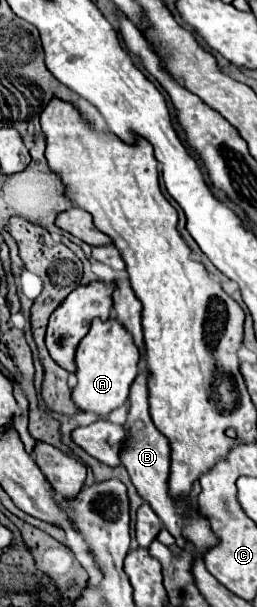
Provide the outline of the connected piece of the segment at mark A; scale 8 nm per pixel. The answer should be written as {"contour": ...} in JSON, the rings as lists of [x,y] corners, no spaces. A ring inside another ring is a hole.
{"contour":[[[94,319],[90,333],[82,339],[78,351],[76,351],[76,377],[78,383],[72,389],[72,399],[82,411],[92,411],[100,413],[106,417],[110,411],[118,409],[124,405],[130,393],[130,385],[138,375],[138,361],[140,361],[140,351],[134,345],[132,335],[126,331],[118,319]]]}

